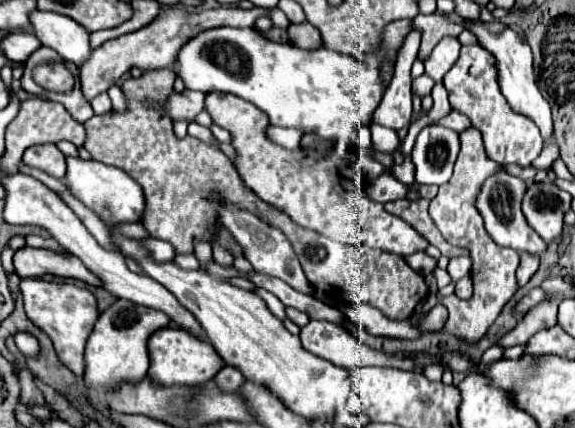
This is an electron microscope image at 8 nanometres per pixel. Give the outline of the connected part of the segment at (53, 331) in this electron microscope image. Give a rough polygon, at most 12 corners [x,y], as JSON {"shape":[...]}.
{"shape":[[20,278],[28,318],[62,364],[82,374],[96,296],[74,284]]}

